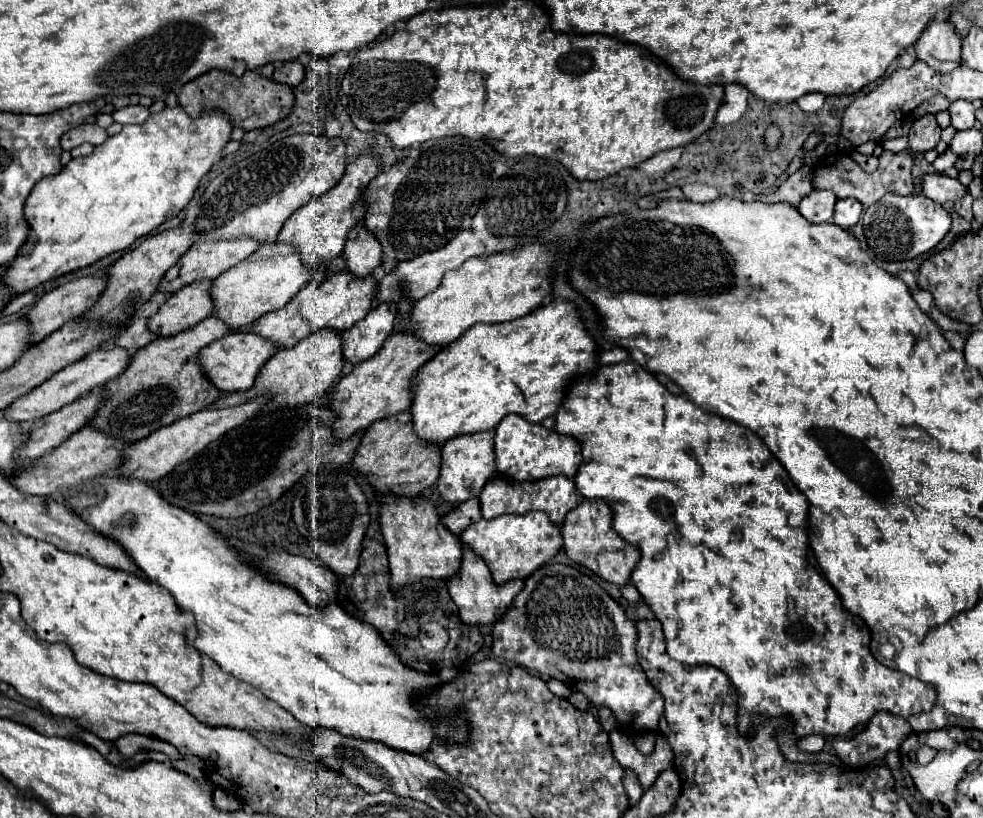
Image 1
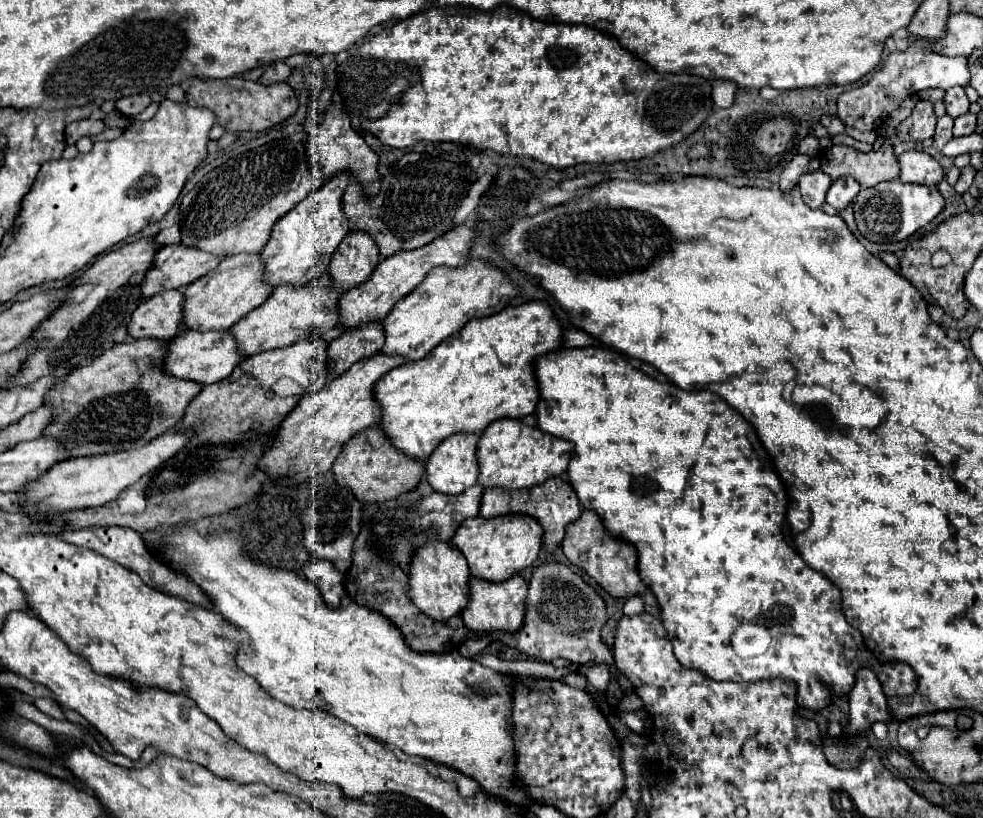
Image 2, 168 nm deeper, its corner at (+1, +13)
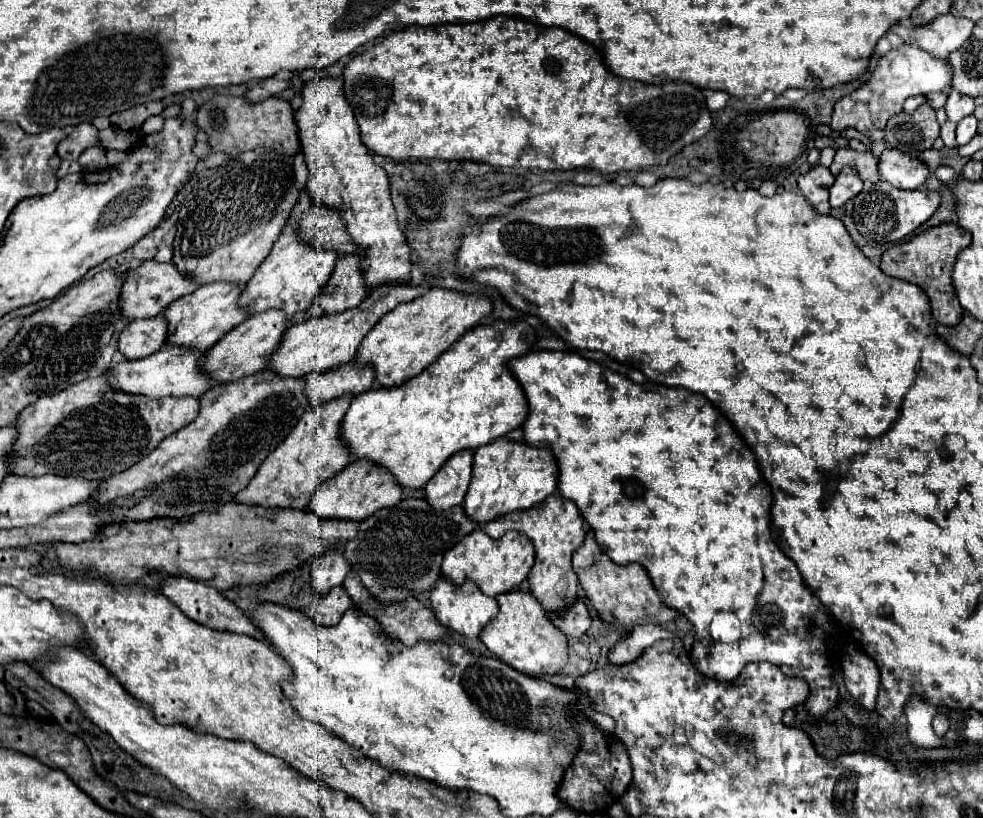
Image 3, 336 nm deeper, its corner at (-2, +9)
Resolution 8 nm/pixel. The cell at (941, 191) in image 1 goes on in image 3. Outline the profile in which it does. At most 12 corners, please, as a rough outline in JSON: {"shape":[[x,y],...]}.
{"shape":[[898,149],[878,157],[878,173],[898,189],[918,189],[922,161]]}

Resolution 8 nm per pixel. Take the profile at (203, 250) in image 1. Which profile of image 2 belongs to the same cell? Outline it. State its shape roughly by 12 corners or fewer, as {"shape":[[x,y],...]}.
{"shape":[[167,245],[143,281],[143,297],[203,277],[225,255]]}

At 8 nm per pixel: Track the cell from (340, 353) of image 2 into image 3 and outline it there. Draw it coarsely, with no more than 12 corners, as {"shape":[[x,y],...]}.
{"shape":[[346,363],[306,377],[310,407],[372,387],[374,371]]}

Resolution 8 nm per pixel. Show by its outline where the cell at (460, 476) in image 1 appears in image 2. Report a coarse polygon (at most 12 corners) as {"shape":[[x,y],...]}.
{"shape":[[455,433],[427,459],[437,493],[477,483],[479,435]]}

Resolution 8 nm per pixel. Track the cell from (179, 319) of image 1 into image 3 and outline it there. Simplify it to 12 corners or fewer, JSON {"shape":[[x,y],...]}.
{"shape":[[162,315],[124,327],[118,351],[142,359],[162,349],[168,325]]}

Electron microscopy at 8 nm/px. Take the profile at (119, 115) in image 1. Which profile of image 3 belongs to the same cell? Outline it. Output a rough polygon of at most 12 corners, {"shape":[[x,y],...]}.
{"shape":[[148,101],[110,115],[114,127],[130,131],[164,111],[162,101]]}

